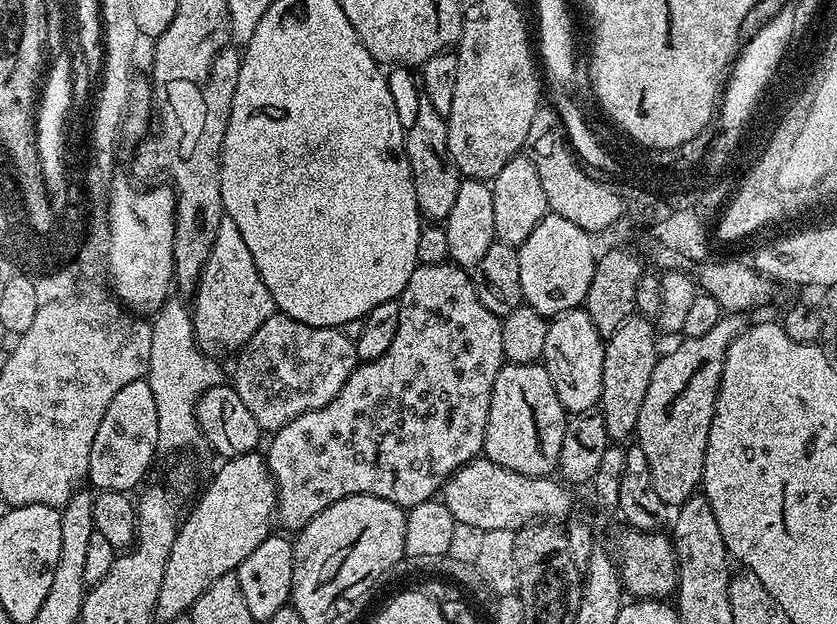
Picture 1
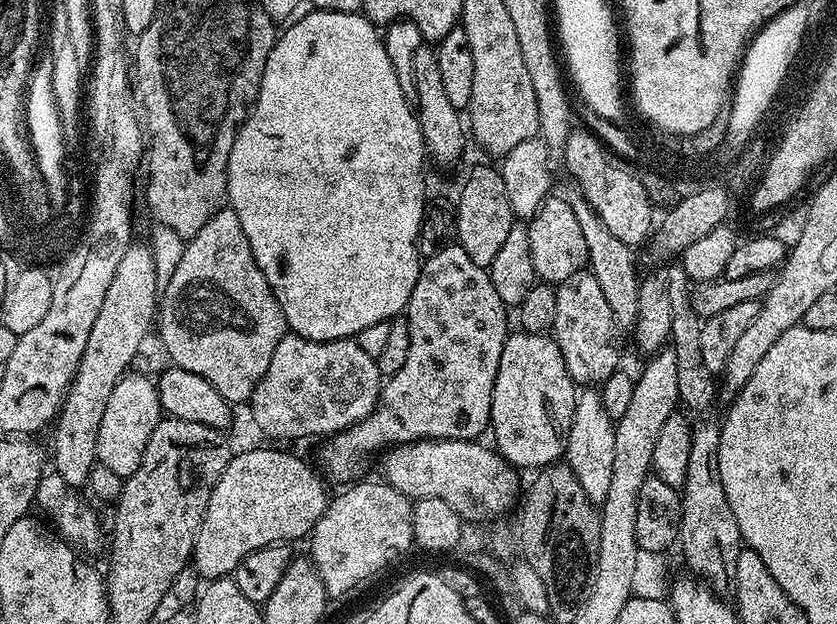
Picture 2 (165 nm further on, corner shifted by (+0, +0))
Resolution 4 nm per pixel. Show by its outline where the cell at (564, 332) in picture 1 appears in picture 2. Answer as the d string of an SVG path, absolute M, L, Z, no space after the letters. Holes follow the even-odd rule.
M591 271L576 272L556 288L558 314L554 314L552 332L556 345L562 350L566 370L580 386L596 386L621 367L620 340L616 319Z

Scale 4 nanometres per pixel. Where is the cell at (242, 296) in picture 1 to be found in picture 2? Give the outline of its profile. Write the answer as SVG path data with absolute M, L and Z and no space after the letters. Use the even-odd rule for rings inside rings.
M231 206L218 210L198 234L187 237L182 258L158 302L158 328L159 324L160 340L175 367L206 378L233 406L251 401L256 383L266 374L270 358L274 358L274 346L282 342L289 327L275 290L266 282L258 262L254 262L246 230L242 230L242 222L238 222L238 214Z

